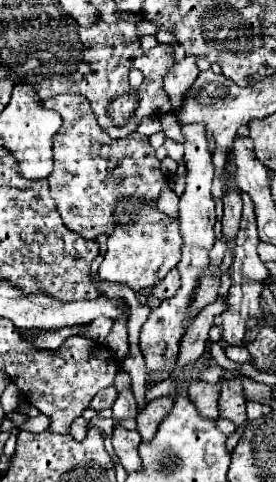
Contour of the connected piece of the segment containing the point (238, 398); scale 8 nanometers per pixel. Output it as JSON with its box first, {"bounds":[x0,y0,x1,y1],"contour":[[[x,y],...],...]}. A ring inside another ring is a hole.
{"bounds":[218,380,246,426],"contour":[[[238,380],[222,382],[218,404],[222,418],[234,422],[236,426],[242,426],[246,422],[246,400],[242,396],[242,386]]]}

